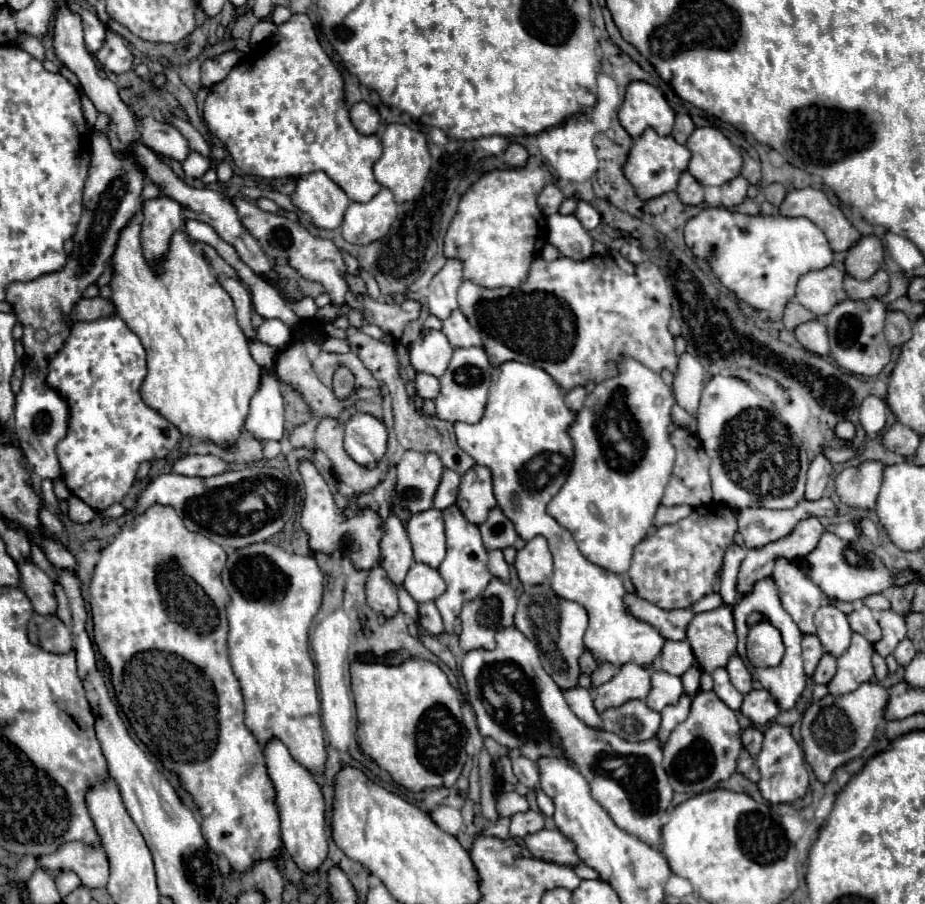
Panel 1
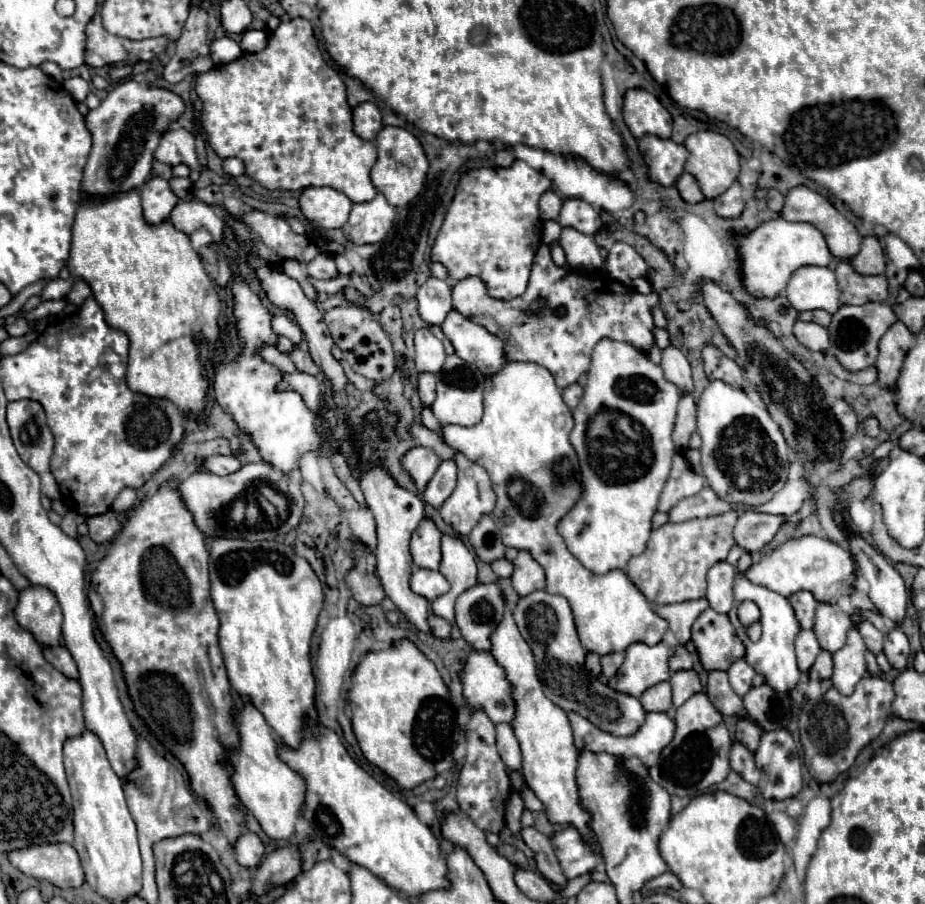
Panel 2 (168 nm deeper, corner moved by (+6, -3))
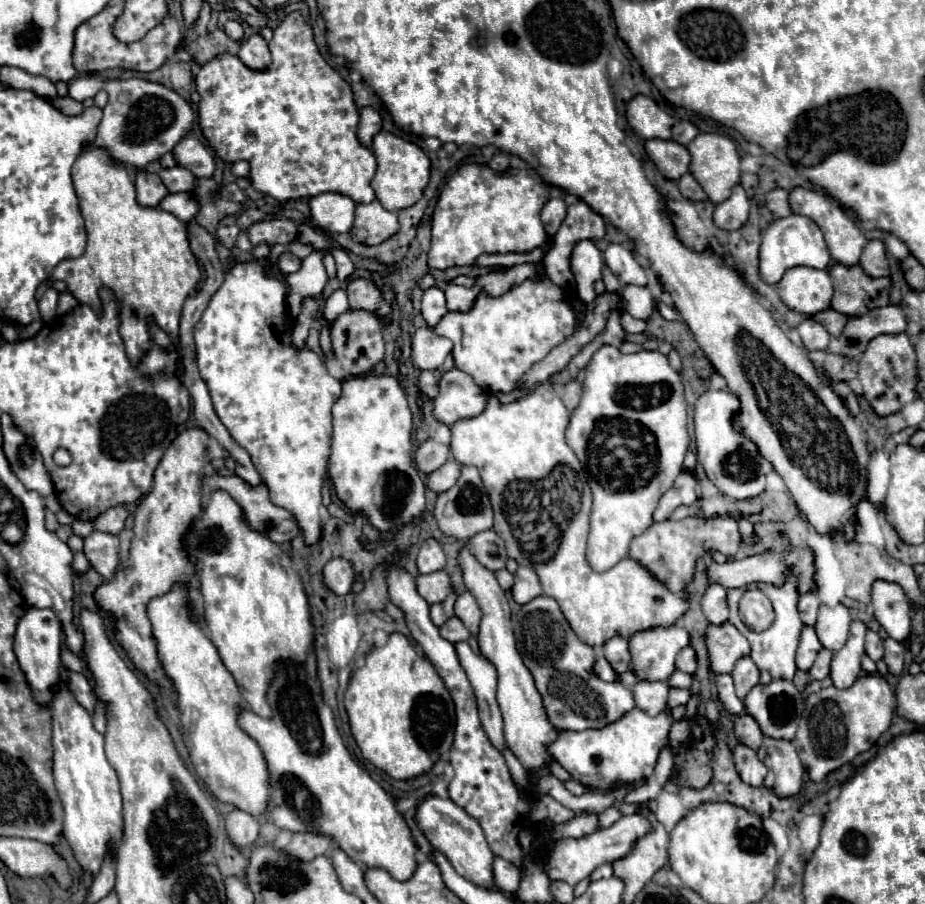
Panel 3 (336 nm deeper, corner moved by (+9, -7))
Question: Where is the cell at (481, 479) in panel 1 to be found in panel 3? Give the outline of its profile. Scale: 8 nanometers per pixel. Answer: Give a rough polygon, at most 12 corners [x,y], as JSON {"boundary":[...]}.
{"boundary":[[464,465],[434,507],[440,531],[466,541],[492,527],[476,467]]}

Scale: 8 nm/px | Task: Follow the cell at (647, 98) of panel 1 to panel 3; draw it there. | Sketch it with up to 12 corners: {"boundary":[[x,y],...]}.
{"boundary":[[650,97],[626,105],[632,131],[642,139],[670,139],[674,117]]}

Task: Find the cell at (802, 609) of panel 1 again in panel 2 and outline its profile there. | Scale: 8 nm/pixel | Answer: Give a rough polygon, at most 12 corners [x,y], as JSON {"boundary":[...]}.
{"boundary":[[795,593],[789,597],[801,629],[813,627],[817,609],[811,593]]}

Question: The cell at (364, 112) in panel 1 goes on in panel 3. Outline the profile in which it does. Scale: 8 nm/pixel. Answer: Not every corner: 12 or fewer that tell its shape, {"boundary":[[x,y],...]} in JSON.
{"boundary":[[372,107],[360,109],[358,139],[372,147],[382,119]]}

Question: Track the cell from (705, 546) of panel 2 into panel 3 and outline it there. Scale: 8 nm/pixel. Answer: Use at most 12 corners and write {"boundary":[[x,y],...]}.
{"boundary":[[730,517],[652,523],[630,545],[672,593],[692,583],[696,561],[734,557]]}

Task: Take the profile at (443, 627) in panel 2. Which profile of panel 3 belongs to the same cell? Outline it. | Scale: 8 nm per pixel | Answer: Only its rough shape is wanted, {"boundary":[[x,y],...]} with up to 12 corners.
{"boundary":[[458,617],[440,625],[440,635],[450,643],[466,641],[468,629]]}

